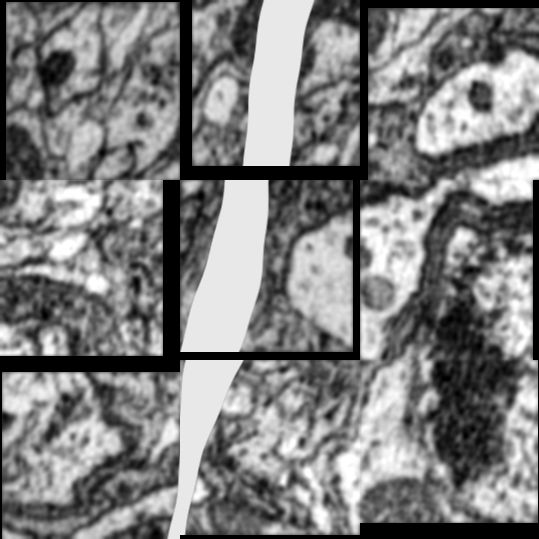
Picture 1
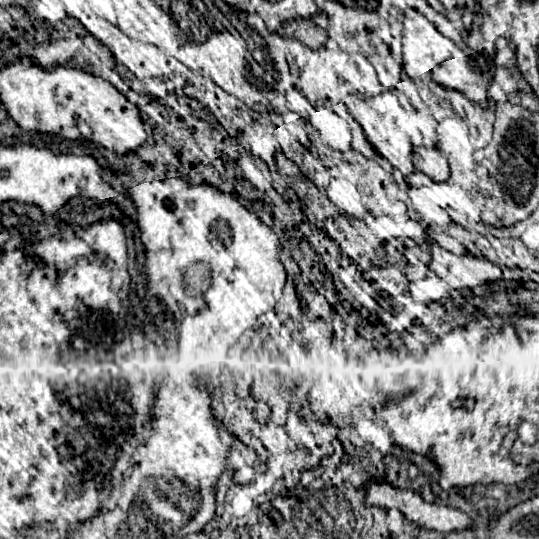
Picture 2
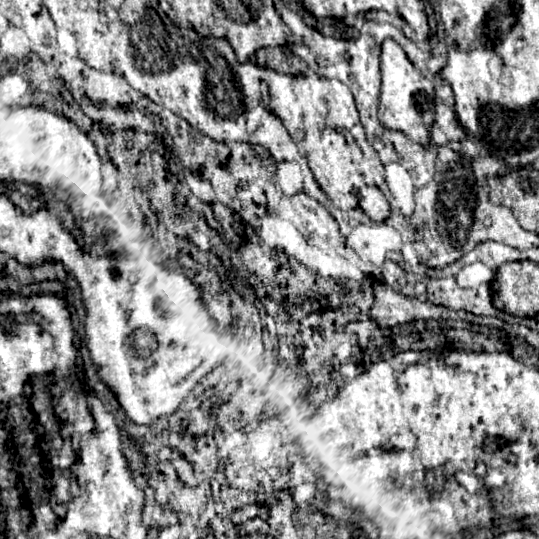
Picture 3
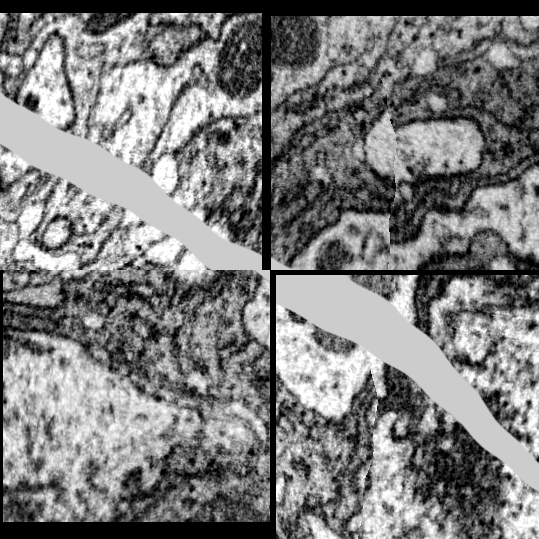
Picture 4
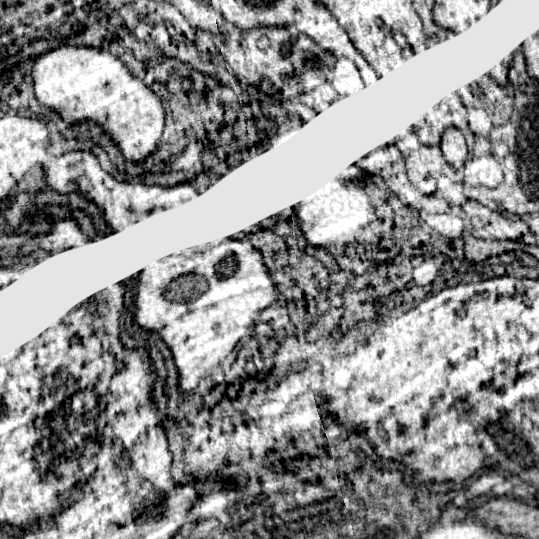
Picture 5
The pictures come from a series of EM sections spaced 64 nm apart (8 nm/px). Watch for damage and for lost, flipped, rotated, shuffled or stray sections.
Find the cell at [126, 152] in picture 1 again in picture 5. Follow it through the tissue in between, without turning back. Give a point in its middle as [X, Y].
[453, 147]

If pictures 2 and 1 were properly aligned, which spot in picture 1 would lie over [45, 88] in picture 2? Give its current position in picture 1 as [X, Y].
[499, 91]

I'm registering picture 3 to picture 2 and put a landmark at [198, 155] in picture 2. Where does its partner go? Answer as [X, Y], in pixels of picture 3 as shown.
[156, 192]

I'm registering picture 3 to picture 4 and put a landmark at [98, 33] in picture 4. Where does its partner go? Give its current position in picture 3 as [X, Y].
[350, 45]

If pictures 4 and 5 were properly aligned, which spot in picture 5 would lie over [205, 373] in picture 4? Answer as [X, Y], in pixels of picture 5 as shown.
[322, 323]

